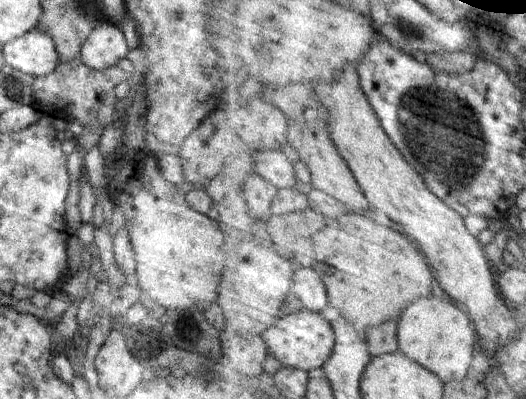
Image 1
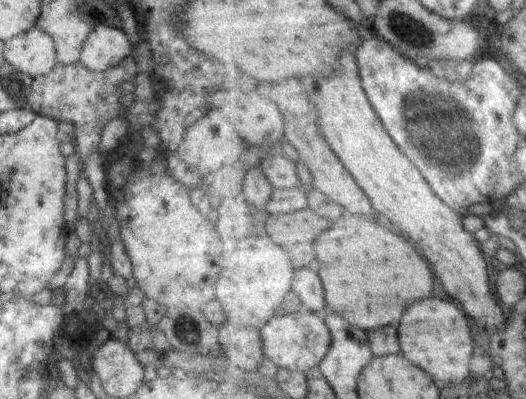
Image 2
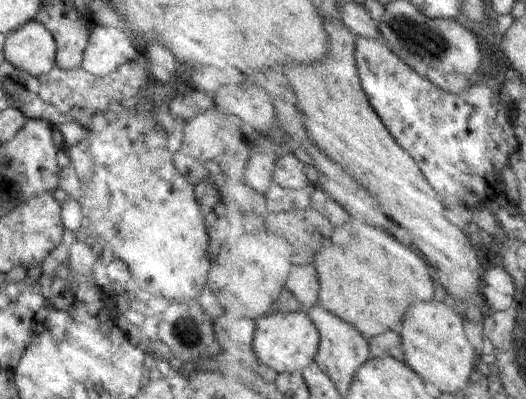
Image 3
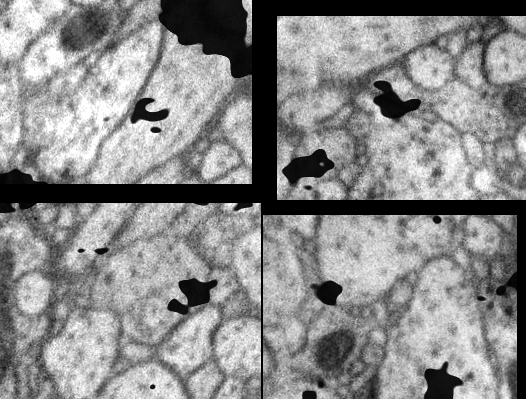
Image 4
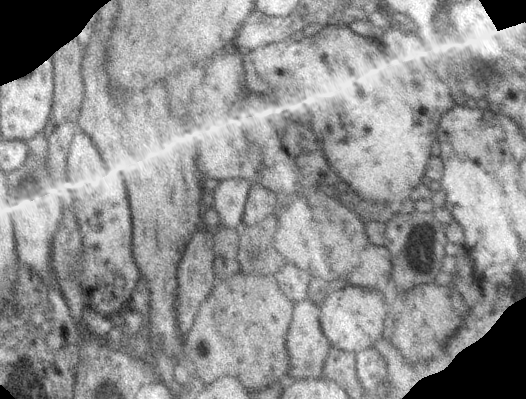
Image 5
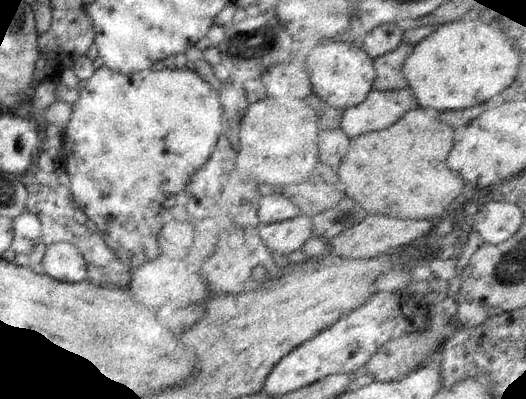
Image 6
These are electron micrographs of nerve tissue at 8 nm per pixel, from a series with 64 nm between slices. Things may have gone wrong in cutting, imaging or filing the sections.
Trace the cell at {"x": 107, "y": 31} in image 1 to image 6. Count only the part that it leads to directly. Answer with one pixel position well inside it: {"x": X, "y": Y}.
{"x": 60, "y": 259}

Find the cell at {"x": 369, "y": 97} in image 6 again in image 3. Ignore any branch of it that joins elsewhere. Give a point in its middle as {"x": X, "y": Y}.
{"x": 342, "y": 350}

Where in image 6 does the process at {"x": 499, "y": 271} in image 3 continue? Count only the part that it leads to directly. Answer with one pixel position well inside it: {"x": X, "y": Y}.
{"x": 496, "y": 221}

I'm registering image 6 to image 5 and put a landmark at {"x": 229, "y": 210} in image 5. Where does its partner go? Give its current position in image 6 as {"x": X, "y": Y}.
{"x": 293, "y": 233}

